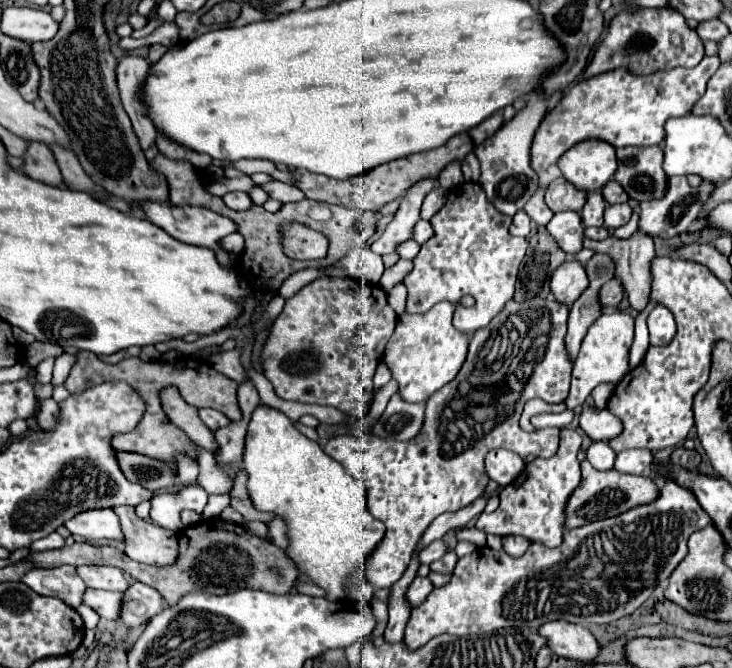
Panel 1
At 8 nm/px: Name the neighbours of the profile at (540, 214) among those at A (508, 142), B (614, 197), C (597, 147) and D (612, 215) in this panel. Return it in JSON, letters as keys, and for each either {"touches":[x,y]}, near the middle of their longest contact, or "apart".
{"A":{"touches":[531,196]},"B":"apart","C":"apart","D":"apart"}

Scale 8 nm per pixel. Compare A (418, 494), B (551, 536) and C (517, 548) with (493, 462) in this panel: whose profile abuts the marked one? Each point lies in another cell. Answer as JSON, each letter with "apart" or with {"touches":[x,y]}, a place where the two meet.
{"A":{"touches":[499,448]},"B":{"touches":[515,478]},"C":"apart"}

